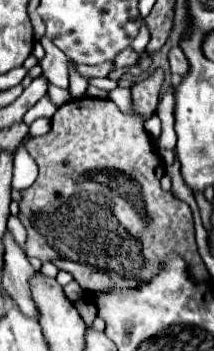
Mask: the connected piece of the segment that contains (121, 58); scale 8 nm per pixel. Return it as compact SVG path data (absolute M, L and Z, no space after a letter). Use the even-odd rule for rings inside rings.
M127 47L127 49L123 49L123 53L119 53L119 55L115 57L115 61L113 61L113 69L131 67L131 65L135 65L137 61L139 61L139 55L137 55L131 47Z

